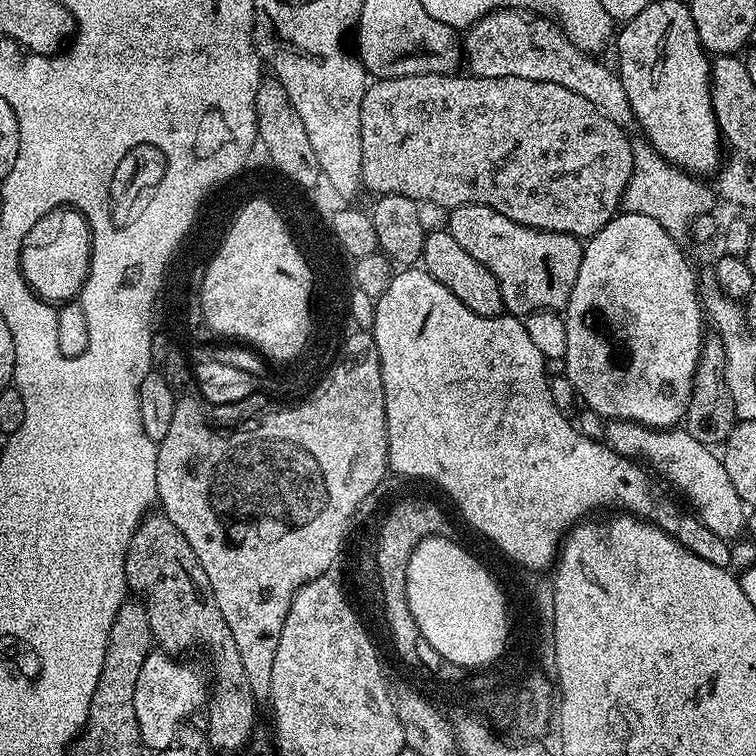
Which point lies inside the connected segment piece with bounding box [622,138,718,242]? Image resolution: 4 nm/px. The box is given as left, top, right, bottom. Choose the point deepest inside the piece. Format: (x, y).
(674, 198)

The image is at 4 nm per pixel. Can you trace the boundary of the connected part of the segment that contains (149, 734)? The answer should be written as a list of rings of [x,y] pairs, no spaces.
[[[153,650],[149,652],[148,657],[146,658],[146,662],[142,662],[142,670],[138,674],[138,683],[134,689],[134,715],[138,717],[138,734],[140,735],[140,740],[144,743],[145,749],[149,753],[159,754],[162,751],[166,751],[167,748],[172,747],[177,743],[178,738],[176,735],[180,732],[180,727],[183,726],[184,720],[188,720],[191,718],[192,715],[195,714],[196,711],[203,709],[205,705],[207,705],[210,699],[210,680],[207,675],[206,677],[203,676],[202,673],[199,672],[198,669],[195,668],[192,664],[187,664],[187,659],[184,658],[177,658],[175,655],[169,654],[163,650]]]

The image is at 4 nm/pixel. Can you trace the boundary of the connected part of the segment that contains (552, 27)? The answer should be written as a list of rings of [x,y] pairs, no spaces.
[[[496,9],[465,31],[462,52],[475,77],[516,77],[564,86],[581,94],[618,127],[625,130],[635,127],[635,116],[619,73],[598,62],[597,57],[578,50],[559,25],[547,16],[539,16],[528,9]]]

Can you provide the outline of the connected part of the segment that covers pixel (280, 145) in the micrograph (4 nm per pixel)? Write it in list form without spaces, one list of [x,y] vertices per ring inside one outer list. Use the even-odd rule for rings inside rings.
[[[265,78],[258,86],[256,135],[262,148],[264,144],[265,150],[268,151],[267,159],[270,161],[271,167],[285,181],[291,182],[293,185],[298,180],[300,180],[300,184],[312,184],[316,178],[316,164],[312,156],[314,146],[310,146],[306,126],[302,126],[302,118],[298,118],[298,110],[294,110],[294,102],[290,102],[290,94],[286,94],[286,90],[275,78]]]

